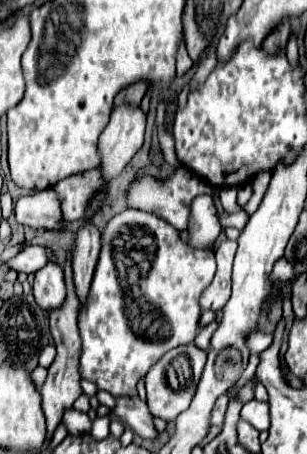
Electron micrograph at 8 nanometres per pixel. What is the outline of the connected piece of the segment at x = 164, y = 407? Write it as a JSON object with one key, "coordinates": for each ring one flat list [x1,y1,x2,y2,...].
{"coordinates":[[194,344,178,346,166,352,146,374,146,392,148,392,148,408,154,416,162,420,174,420,180,412,190,406,190,400,196,392,202,368,206,366,206,352,198,350]]}

